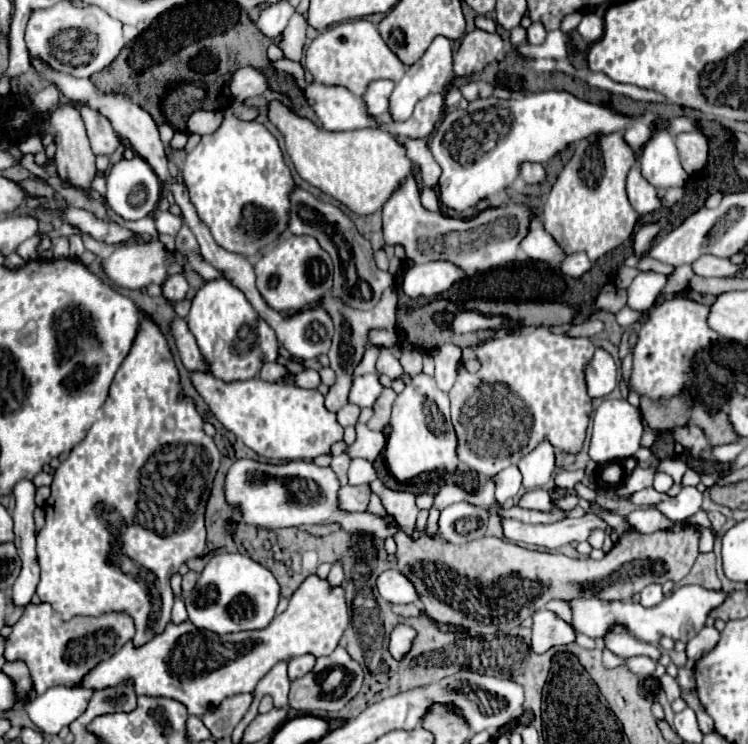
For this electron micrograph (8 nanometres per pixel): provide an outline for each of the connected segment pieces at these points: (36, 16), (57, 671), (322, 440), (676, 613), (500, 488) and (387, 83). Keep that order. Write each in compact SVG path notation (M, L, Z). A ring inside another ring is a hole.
M59 2L53 8L39 8L31 12L25 28L25 42L31 56L39 56L39 60L43 60L49 68L67 72L69 76L89 78L109 66L125 46L121 26L123 24L119 20L111 18L97 6L79 8L71 2Z
M29 604L7 638L5 660L23 660L29 666L35 692L43 694L51 686L79 686L79 680L83 680L95 664L111 658L133 636L133 620L127 614L109 612L99 618L75 616L65 622L49 604Z
M193 372L193 384L209 404L215 418L265 458L313 460L315 456L329 452L331 444L343 438L343 428L337 424L335 414L325 410L323 394L319 390L267 382L261 378L227 384L225 380L215 380L215 376L201 372Z
M683 586L675 592L671 592L669 596L663 598L661 604L653 606L653 608L643 608L641 604L635 602L605 602L605 600L597 600L597 598L579 598L573 600L573 624L577 626L579 632L587 634L589 638L603 638L607 628L613 622L621 622L625 624L641 642L649 642L649 644L657 644L663 636L669 636L673 640L681 640L681 642L689 642L693 636L697 636L703 628L707 618L711 616L711 612L715 608L719 608L719 604L723 604L723 600L727 600L727 592L725 590L707 590L701 586Z
M507 466L493 478L495 482L495 498L497 502L507 502L521 490L521 472L517 466Z
M375 80L375 82L369 84L367 94L363 96L369 114L379 116L379 114L387 112L387 108L389 108L389 96L393 92L393 86L395 84L391 80Z

